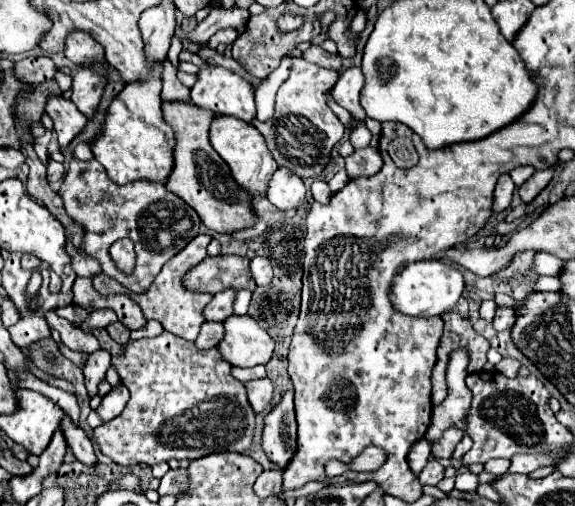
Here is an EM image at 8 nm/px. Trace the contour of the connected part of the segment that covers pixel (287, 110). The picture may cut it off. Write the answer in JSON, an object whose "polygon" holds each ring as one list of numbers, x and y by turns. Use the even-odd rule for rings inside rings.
{"polygon":[[293,62,289,78,277,92,275,116,269,122,253,120,253,126,263,134,277,164,289,168,299,178,317,176,327,166,333,146,345,132,339,118,327,106,327,94,337,78,339,72,335,70,327,70,309,62]]}

